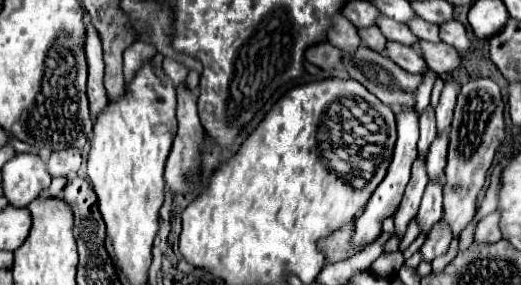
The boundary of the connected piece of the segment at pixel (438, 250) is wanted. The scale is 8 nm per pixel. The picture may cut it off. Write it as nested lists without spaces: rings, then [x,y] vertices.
[[[441,221],[437,223],[437,229],[433,229],[433,233],[429,235],[429,239],[425,239],[423,247],[421,247],[421,261],[431,263],[433,259],[441,257],[447,253],[449,243],[453,237],[449,237],[449,231],[445,229],[445,225],[441,225]]]

